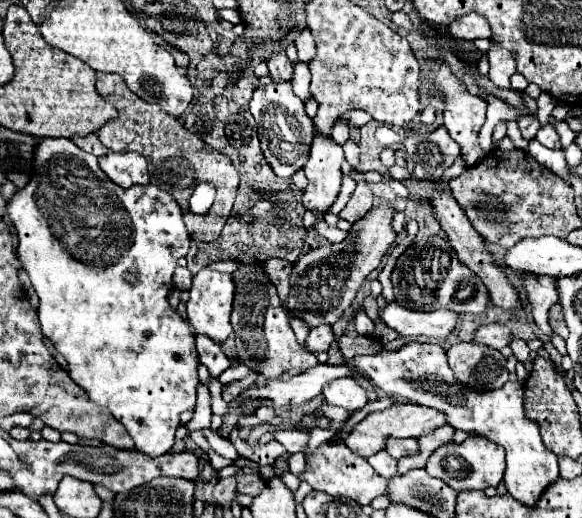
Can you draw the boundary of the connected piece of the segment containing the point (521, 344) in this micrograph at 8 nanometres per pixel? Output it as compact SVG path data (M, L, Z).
M514 337L514 339L512 339L512 345L510 345L510 349L512 349L512 353L516 355L516 359L518 359L520 363L526 363L526 361L528 361L530 349L528 349L526 341L522 341L520 337Z

